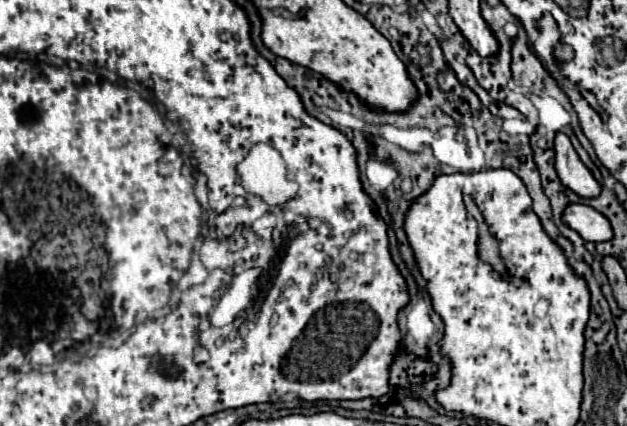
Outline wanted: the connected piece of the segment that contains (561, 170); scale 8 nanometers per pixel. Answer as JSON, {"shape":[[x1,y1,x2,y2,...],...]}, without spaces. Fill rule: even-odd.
{"shape":[[556,133,554,137,554,151,556,151,556,171,560,181,572,189,574,193,582,197,594,197,600,191,600,185,592,177,592,173,586,169,586,165,578,159,578,153,574,151,570,139,564,133]]}

